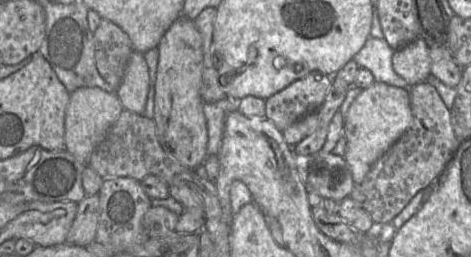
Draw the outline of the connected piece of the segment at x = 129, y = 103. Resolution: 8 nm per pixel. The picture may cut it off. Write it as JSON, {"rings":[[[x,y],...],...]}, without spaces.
{"rings":[[[133,50],[125,67],[122,81],[115,88],[124,110],[143,113],[149,91],[149,71],[142,53]]]}

